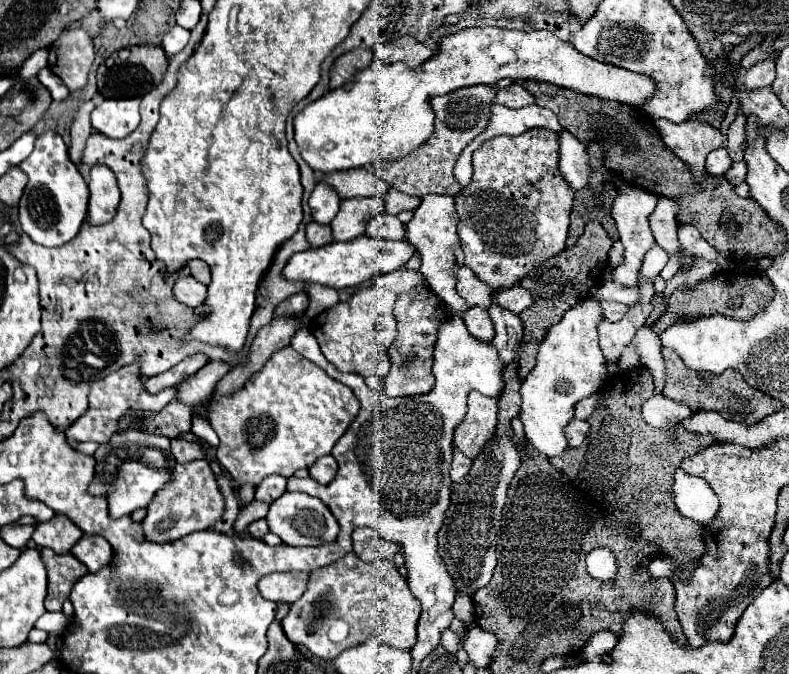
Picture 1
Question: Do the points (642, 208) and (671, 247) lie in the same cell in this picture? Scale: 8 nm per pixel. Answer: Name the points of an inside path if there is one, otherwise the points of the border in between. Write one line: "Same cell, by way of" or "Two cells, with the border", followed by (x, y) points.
Two cells, with the border (655, 244), (648, 218), (657, 206), (658, 196)

